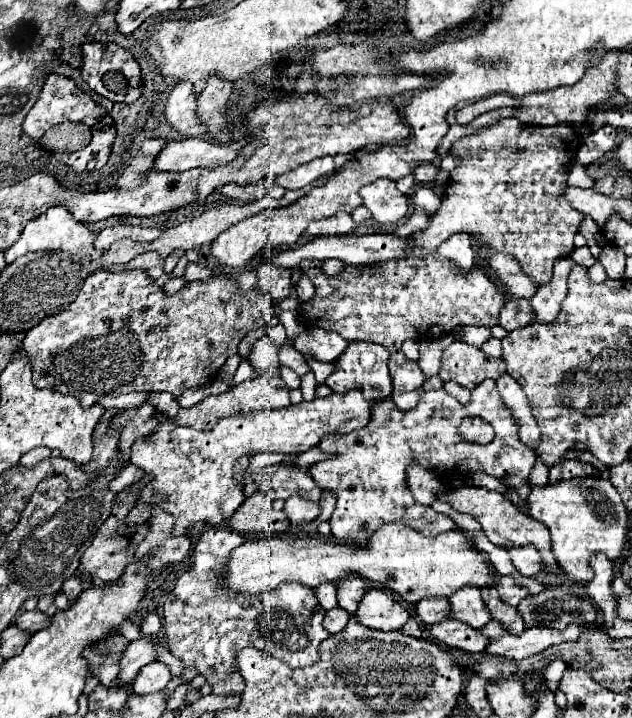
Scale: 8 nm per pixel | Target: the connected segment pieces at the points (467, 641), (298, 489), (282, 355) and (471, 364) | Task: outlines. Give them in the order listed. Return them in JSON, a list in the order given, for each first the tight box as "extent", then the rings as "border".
[{"extent":[427,619,487,653],"border":[[[447,619],[447,621],[441,621],[441,623],[429,625],[427,633],[433,639],[437,639],[437,641],[449,645],[449,647],[463,649],[463,651],[469,651],[469,653],[481,653],[487,647],[485,635],[481,635],[477,629],[465,625],[457,619]]]},{"extent":[253,467,323,503],"border":[[[293,467],[265,469],[261,473],[255,473],[253,481],[259,485],[259,491],[263,491],[271,501],[299,495],[307,501],[319,503],[323,493],[321,487],[315,485],[315,481],[311,479],[309,471],[299,471]]]},{"extent":[279,343,309,375],"border":[[[289,343],[279,345],[279,361],[281,361],[281,365],[291,367],[297,375],[305,375],[309,371],[309,365],[305,363],[305,359]]]},{"extent":[439,341,503,389],"border":[[[453,341],[447,349],[443,349],[439,369],[439,377],[443,381],[455,381],[467,389],[473,389],[485,379],[499,379],[503,373],[503,359],[487,357],[479,347]]]}]

